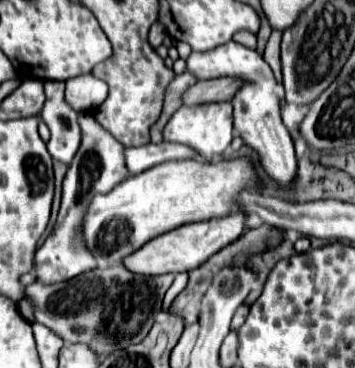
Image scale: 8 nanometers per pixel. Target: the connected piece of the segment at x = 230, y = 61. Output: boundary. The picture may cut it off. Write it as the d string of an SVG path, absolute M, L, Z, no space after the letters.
M229 41L225 45L215 47L213 51L203 53L191 53L187 59L187 69L195 73L199 79L215 79L223 75L235 75L243 77L247 81L247 87L243 87L235 99L233 99L233 115L235 115L235 131L241 133L245 145L253 147L263 163L263 169L269 177L279 181L283 187L287 187L297 173L297 159L293 149L293 139L287 131L287 127L281 121L279 113L279 97L275 93L275 79L271 73L271 67L263 61L263 57L245 45L239 45L235 41Z

